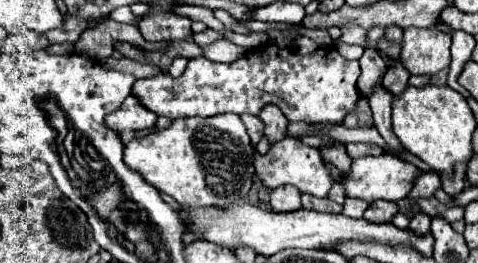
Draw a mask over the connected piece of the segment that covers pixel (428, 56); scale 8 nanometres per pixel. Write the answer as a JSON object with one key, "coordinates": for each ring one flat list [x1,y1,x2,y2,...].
{"coordinates":[[407,28,401,42,401,64,409,74,431,76,451,64,451,36,433,28]]}

